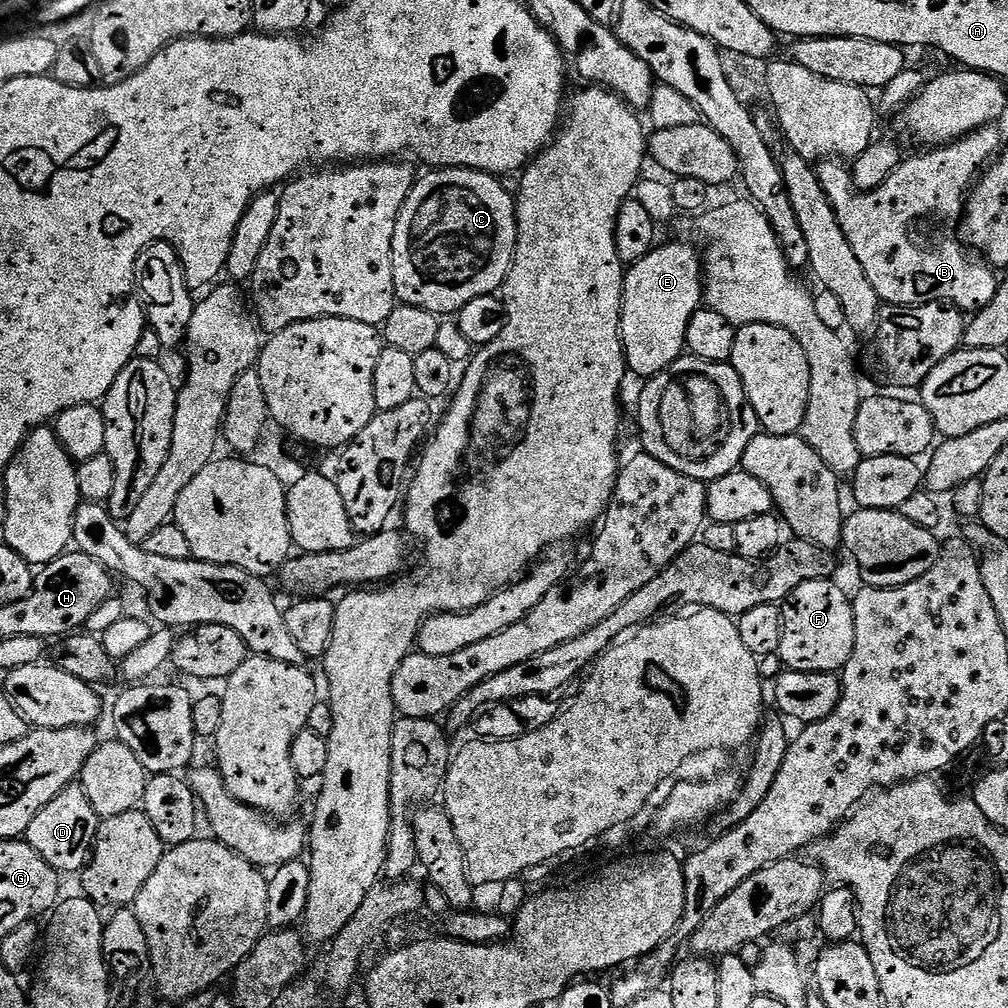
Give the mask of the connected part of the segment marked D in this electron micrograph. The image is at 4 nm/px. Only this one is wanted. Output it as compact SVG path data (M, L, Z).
M73 782L60 793L30 822L26 833L26 843L36 851L43 860L61 874L67 872L83 873L84 867L92 859L92 849L96 847L96 835L100 829L102 817L86 798L84 789Z

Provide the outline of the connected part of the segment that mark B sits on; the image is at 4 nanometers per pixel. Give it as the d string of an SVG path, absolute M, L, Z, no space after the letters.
M996 126L979 128L969 136L953 140L951 144L942 144L931 150L921 151L924 152L921 156L912 156L909 160L908 157L901 159L894 174L890 174L890 178L886 178L886 182L882 182L882 186L878 186L873 192L854 191L852 174L847 163L835 158L826 159L819 165L822 190L826 190L826 198L830 198L832 209L838 218L838 226L842 226L846 242L850 242L858 262L862 262L862 270L866 270L866 278L870 278L870 286L874 286L878 298L885 305L910 308L917 304L943 302L955 304L965 314L975 314L990 306L990 302L994 302L996 292L1000 288L1000 280L995 276L997 273L993 265L985 262L979 255L973 254L967 247L964 249L960 244L940 244L937 248L915 244L912 241L911 228L927 216L959 217L965 211L970 189L977 183L985 165L1001 151L998 129Z

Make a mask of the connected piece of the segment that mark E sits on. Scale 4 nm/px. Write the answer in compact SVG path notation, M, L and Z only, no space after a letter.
M664 244L652 249L646 258L631 265L624 273L624 297L620 315L620 341L624 344L624 362L629 373L643 378L657 376L685 355L684 339L690 318L702 307L704 299L704 269L702 256L692 244Z

